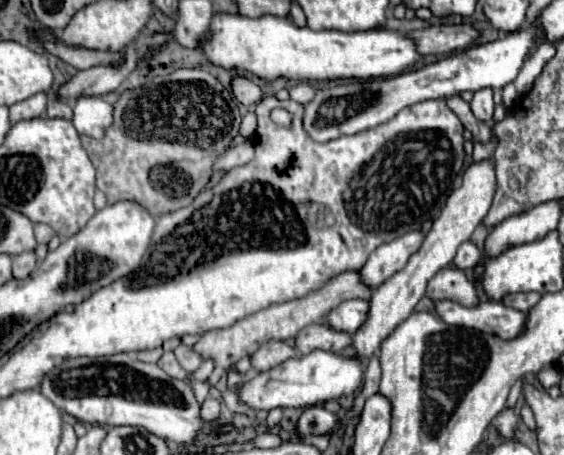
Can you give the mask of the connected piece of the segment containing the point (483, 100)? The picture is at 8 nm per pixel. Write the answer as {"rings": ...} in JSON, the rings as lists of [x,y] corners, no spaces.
{"rings":[[[482,88],[478,92],[474,92],[474,98],[470,102],[470,108],[472,108],[472,114],[486,122],[486,124],[492,124],[492,116],[494,116],[494,100],[492,100],[492,88]]]}

